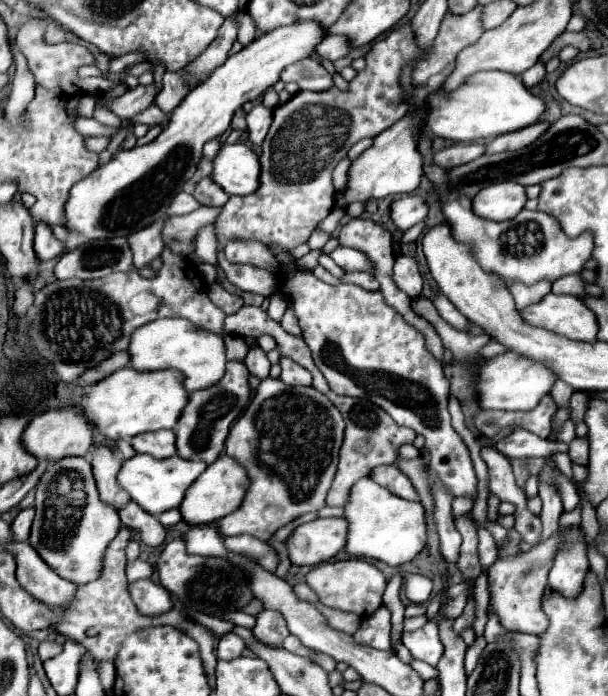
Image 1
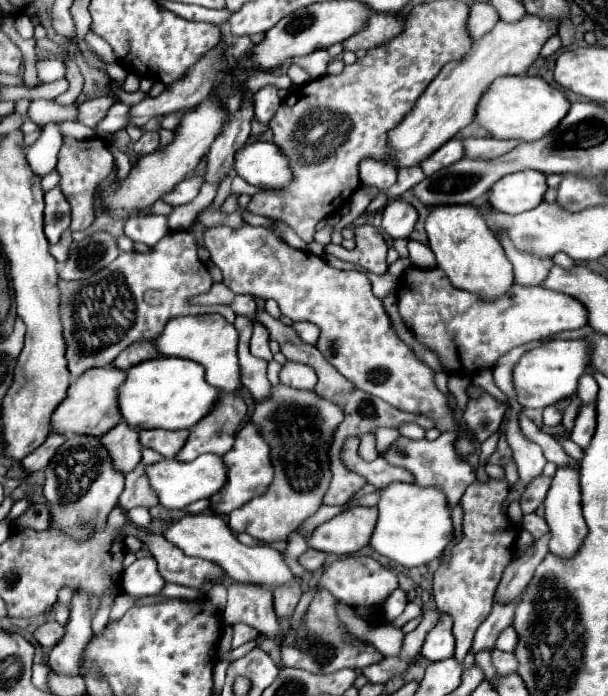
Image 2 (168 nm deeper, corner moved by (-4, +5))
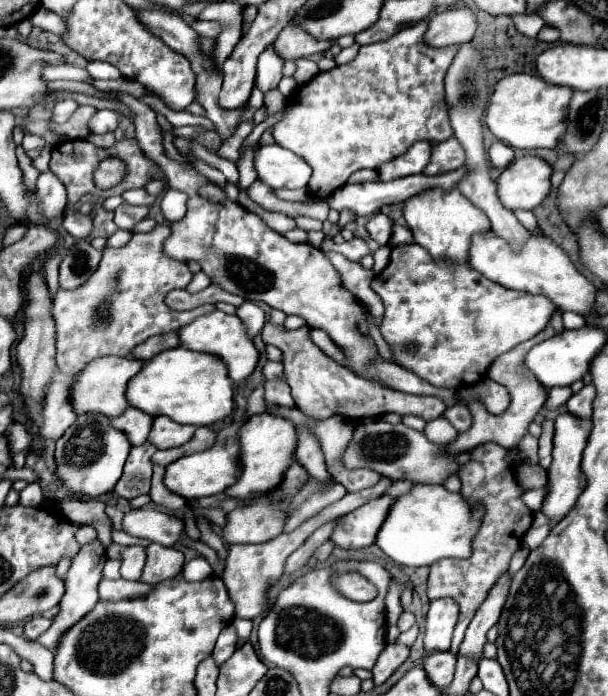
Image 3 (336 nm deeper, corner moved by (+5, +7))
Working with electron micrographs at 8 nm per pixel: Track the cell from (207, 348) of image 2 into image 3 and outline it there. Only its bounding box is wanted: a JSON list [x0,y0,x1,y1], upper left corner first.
[179,311,259,381]

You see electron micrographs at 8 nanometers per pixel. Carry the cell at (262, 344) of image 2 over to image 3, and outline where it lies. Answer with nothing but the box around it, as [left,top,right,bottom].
[237,301,265,337]

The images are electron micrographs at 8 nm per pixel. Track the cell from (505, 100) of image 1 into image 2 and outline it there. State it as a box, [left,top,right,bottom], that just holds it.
[474,75,570,141]

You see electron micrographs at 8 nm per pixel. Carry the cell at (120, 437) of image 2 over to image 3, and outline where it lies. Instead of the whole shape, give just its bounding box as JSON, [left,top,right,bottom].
[111,407,153,445]

